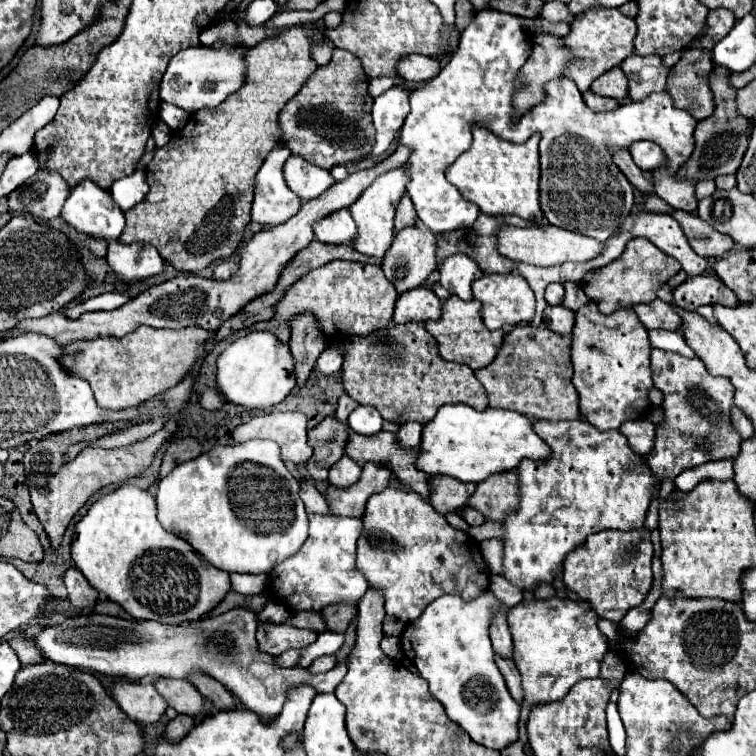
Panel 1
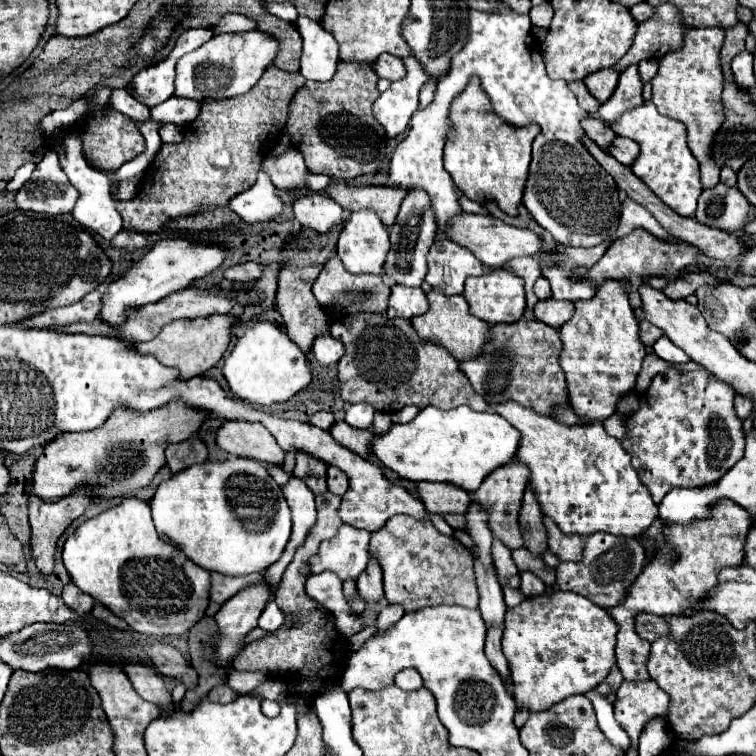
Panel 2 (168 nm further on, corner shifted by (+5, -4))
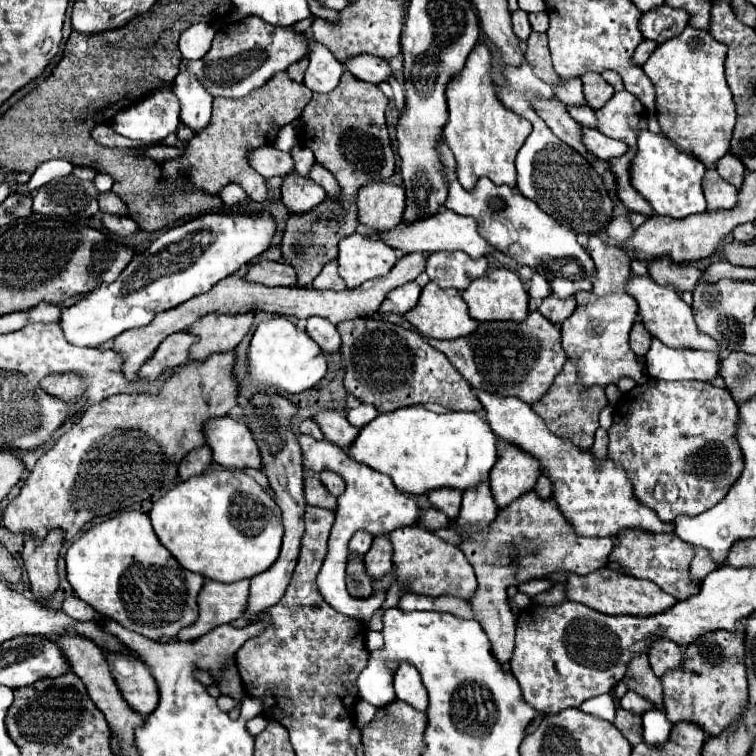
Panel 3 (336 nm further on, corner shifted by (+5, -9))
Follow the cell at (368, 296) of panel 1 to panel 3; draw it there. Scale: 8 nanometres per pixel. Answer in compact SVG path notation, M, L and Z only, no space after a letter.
M331 261L323 267L323 271L313 279L311 283L315 289L331 289L331 291L343 291L345 281L337 273L337 261Z

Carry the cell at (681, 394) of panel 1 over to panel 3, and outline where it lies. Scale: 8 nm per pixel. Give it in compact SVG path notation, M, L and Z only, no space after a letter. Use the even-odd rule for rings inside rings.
M649 379L641 385L635 385L629 393L625 393L613 411L613 425L609 429L609 459L613 463L621 463L631 485L633 495L645 507L653 509L657 517L665 523L675 521L679 515L695 517L713 505L717 505L731 485L739 479L743 471L743 455L735 441L735 421L739 417L737 403L723 387L715 387L701 381L659 381ZM659 475L669 475L675 479L679 487L679 499L675 503L661 503L653 497L655 483Z

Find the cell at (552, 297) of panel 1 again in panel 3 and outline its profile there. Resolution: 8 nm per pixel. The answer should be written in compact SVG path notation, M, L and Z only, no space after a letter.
M533 273L531 281L529 281L529 295L535 299L543 299L547 295L551 295L551 285L545 277L541 277L539 273Z

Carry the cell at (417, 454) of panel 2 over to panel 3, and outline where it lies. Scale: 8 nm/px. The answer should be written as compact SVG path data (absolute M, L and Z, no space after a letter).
M409 405L393 413L383 413L361 427L347 455L357 463L389 475L403 493L423 495L441 487L465 491L487 479L497 461L495 443L495 433L491 433L487 421L475 413L439 415L427 411L423 405Z

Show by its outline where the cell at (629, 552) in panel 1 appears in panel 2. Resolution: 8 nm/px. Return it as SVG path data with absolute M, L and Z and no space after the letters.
M591 534L583 548L581 562L561 562L557 566L557 584L561 590L577 592L589 598L593 604L609 610L621 604L645 568L645 548L637 538L613 536L613 534Z

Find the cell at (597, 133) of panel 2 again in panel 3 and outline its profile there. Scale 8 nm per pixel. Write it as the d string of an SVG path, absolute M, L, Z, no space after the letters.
M571 105L569 113L577 123L587 125L587 127L595 127L595 113L593 113L591 107L587 107L587 105Z

